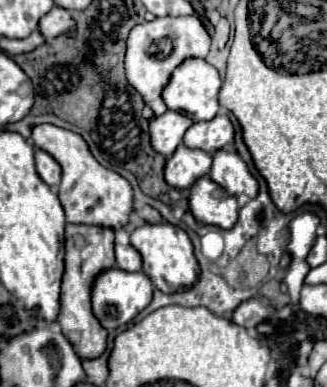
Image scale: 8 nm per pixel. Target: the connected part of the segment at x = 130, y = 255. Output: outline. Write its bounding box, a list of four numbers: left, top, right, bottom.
[116,244,142,272]

